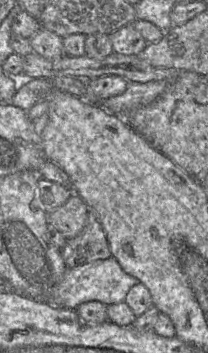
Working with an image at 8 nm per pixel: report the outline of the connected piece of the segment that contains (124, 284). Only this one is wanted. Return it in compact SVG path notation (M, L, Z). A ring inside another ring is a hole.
M112 256L106 260L67 268L62 281L54 288L53 295L46 302L69 309L76 309L80 304L89 301L100 301L107 306L123 302L128 291L137 283L138 279L126 273Z

